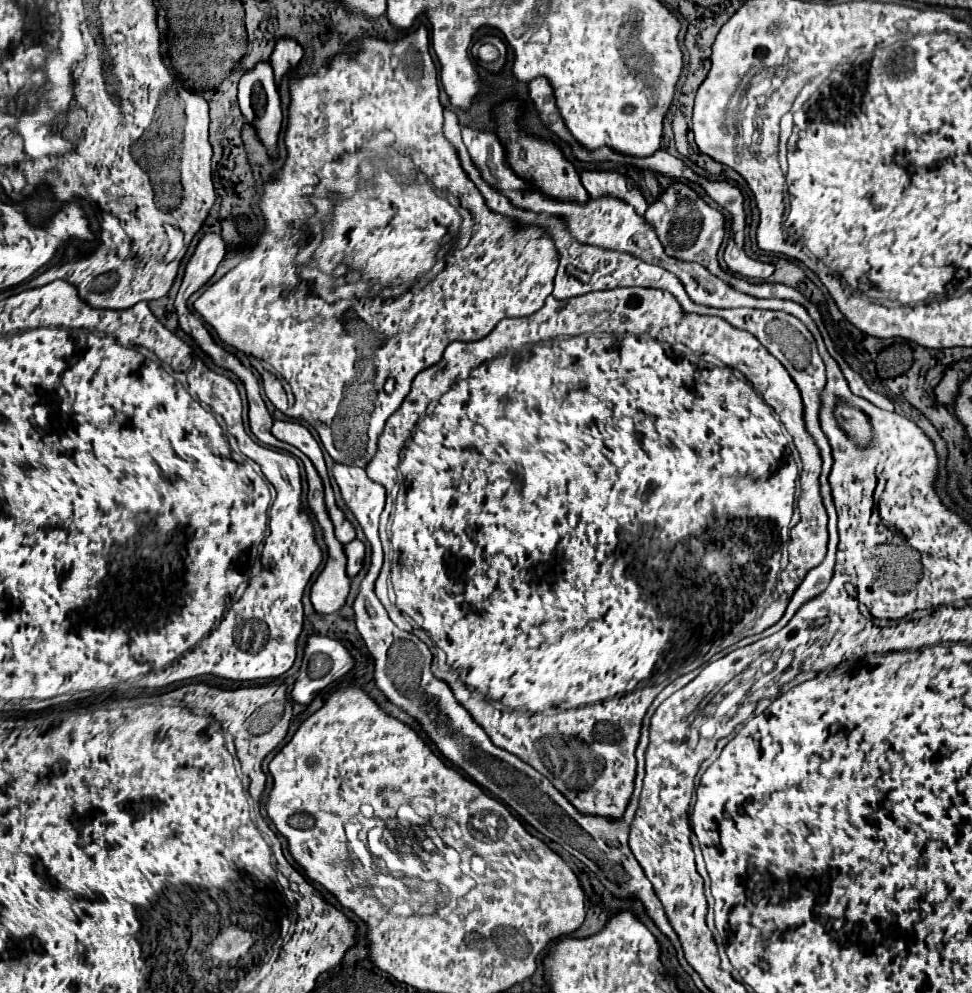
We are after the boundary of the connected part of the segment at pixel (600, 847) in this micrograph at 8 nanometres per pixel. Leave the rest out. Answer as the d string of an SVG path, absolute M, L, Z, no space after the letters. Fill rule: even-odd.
M333 464L333 476L337 486L341 488L341 496L345 500L345 504L351 508L351 512L355 514L355 518L359 520L367 540L371 542L371 568L367 572L367 576L361 582L361 590L357 594L357 600L353 604L355 610L355 624L357 630L361 634L361 638L365 640L365 646L369 648L371 656L375 658L375 684L377 688L401 710L405 710L413 720L417 720L421 724L421 728L425 730L425 734L431 738L431 742L437 746L437 750L461 772L465 772L473 782L477 782L483 790L487 790L491 796L495 796L497 800L501 800L503 804L507 804L511 810L515 810L525 822L529 822L535 830L539 830L543 836L547 836L549 840L557 842L561 848L565 848L569 854L573 854L575 858L579 858L583 864L587 864L597 878L601 880L601 884L615 894L617 898L629 898L629 896L637 896L639 900L643 900L647 914L651 916L651 920L659 926L659 930L671 940L671 944L677 950L679 962L683 966L685 972L691 970L691 966L687 964L685 956L683 956L683 948L681 942L675 934L675 930L671 928L665 912L663 912L663 904L657 898L651 882L647 880L647 876L643 874L643 868L639 866L639 862L635 860L633 852L627 846L627 836L629 836L629 824L633 820L633 814L637 810L637 802L639 802L639 792L641 792L641 782L643 782L643 766L645 766L645 750L647 750L647 742L649 742L649 718L653 716L653 712L657 710L657 706L669 698L673 692L677 692L679 688L683 688L685 684L689 684L699 672L701 668L679 676L675 682L671 682L649 706L645 718L643 718L643 728L641 728L641 738L635 750L635 758L637 758L637 778L635 778L635 792L627 804L625 814L621 816L621 820L611 820L605 816L595 816L595 814L585 814L585 812L575 812L575 808L567 802L567 798L557 792L535 768L531 768L529 764L525 764L521 758L513 756L507 750L497 748L489 736L483 732L483 728L479 724L475 724L475 720L471 718L471 714L455 700L451 688L447 682L439 680L433 676L431 672L431 660L433 654L429 652L429 648L425 646L425 642L421 642L415 634L409 634L405 630L399 630L387 616L383 604L379 602L379 598L375 596L375 580L379 576L381 564L383 564L383 548L381 548L381 540L377 534L377 526L379 526L379 516L383 512L385 506L385 488L377 482L373 482L365 468L357 468L357 466L345 466L345 464Z

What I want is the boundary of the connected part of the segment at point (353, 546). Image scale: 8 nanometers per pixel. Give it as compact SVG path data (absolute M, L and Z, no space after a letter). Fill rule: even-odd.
M353 540L345 544L345 554L347 554L347 574L353 578L361 572L363 560L365 560L365 544L361 540Z

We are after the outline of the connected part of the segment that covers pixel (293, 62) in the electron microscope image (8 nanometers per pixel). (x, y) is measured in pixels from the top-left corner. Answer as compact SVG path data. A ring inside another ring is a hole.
M277 40L275 50L271 54L271 64L275 70L277 84L291 68L295 68L299 64L301 56L303 56L303 48L295 40Z

